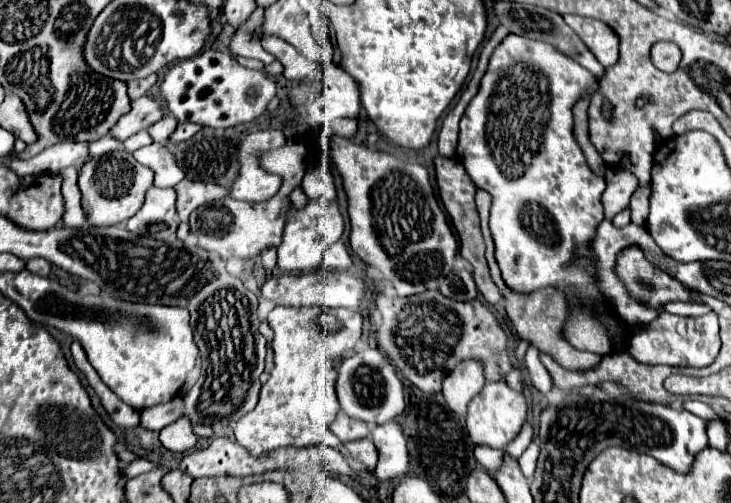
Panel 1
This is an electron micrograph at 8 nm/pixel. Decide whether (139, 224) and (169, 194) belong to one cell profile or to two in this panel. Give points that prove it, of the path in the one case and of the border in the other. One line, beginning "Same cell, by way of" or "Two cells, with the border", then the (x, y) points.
Same cell, by way of (153, 210)

